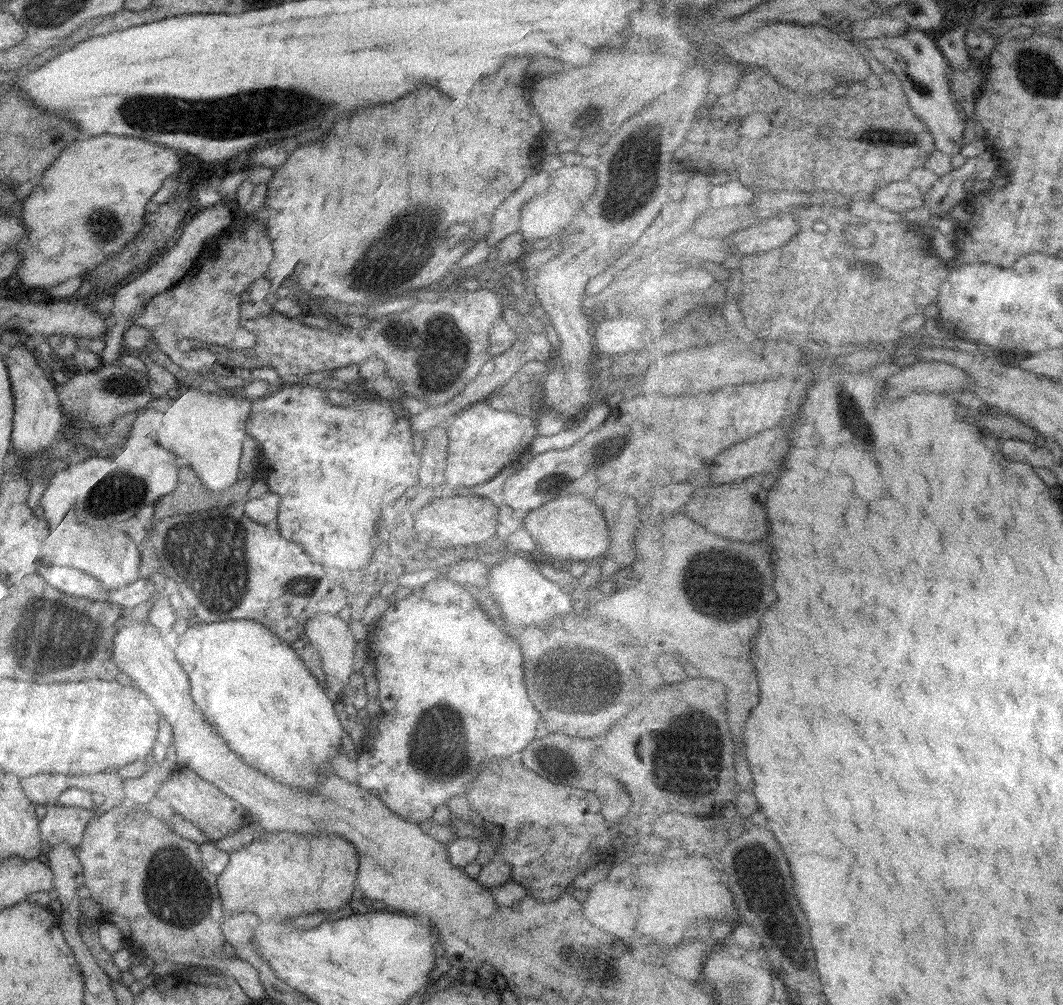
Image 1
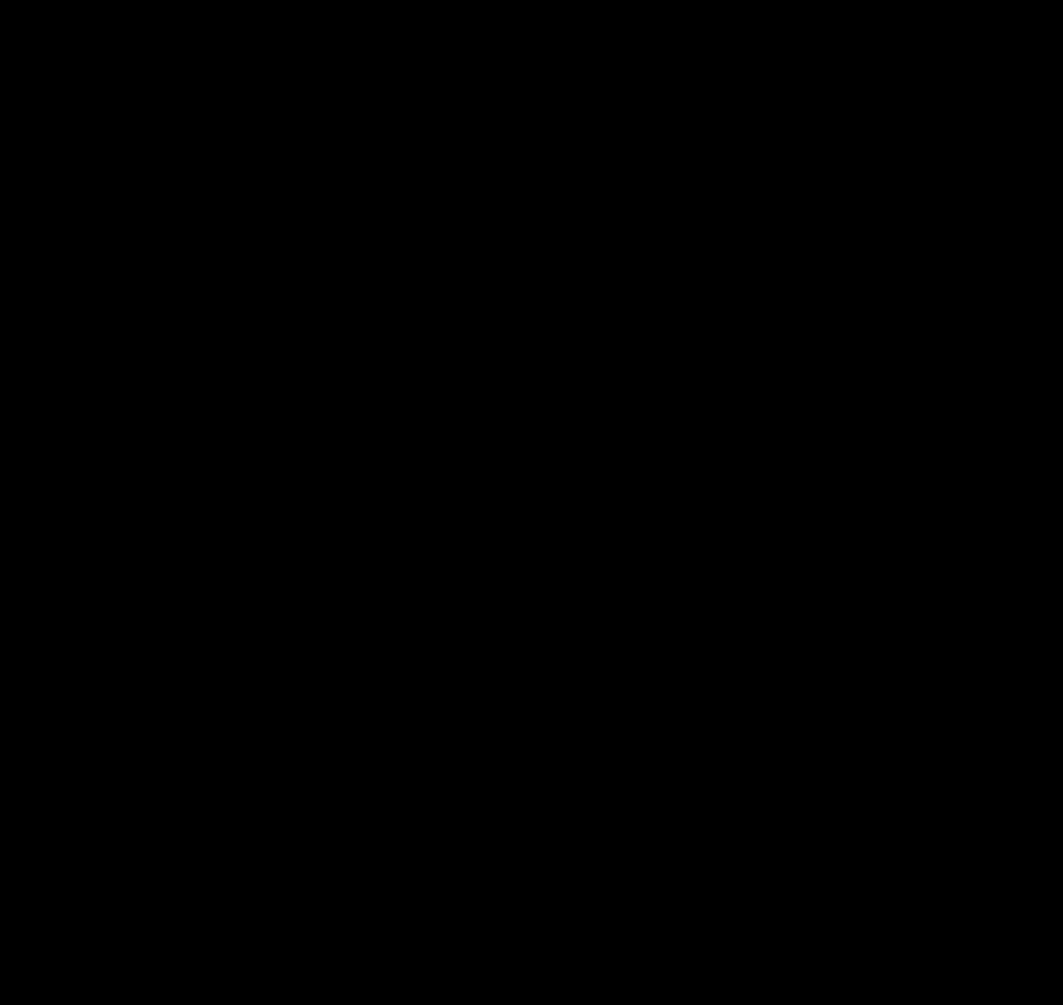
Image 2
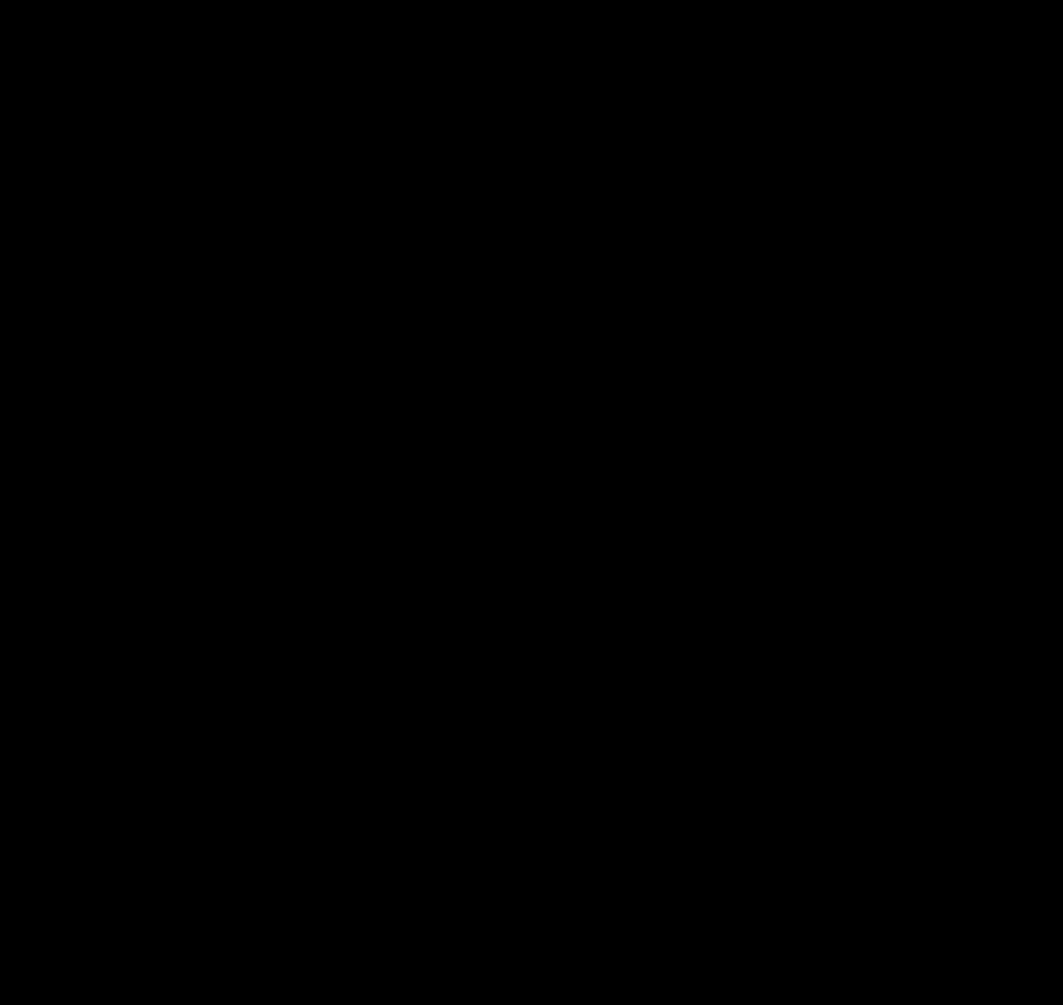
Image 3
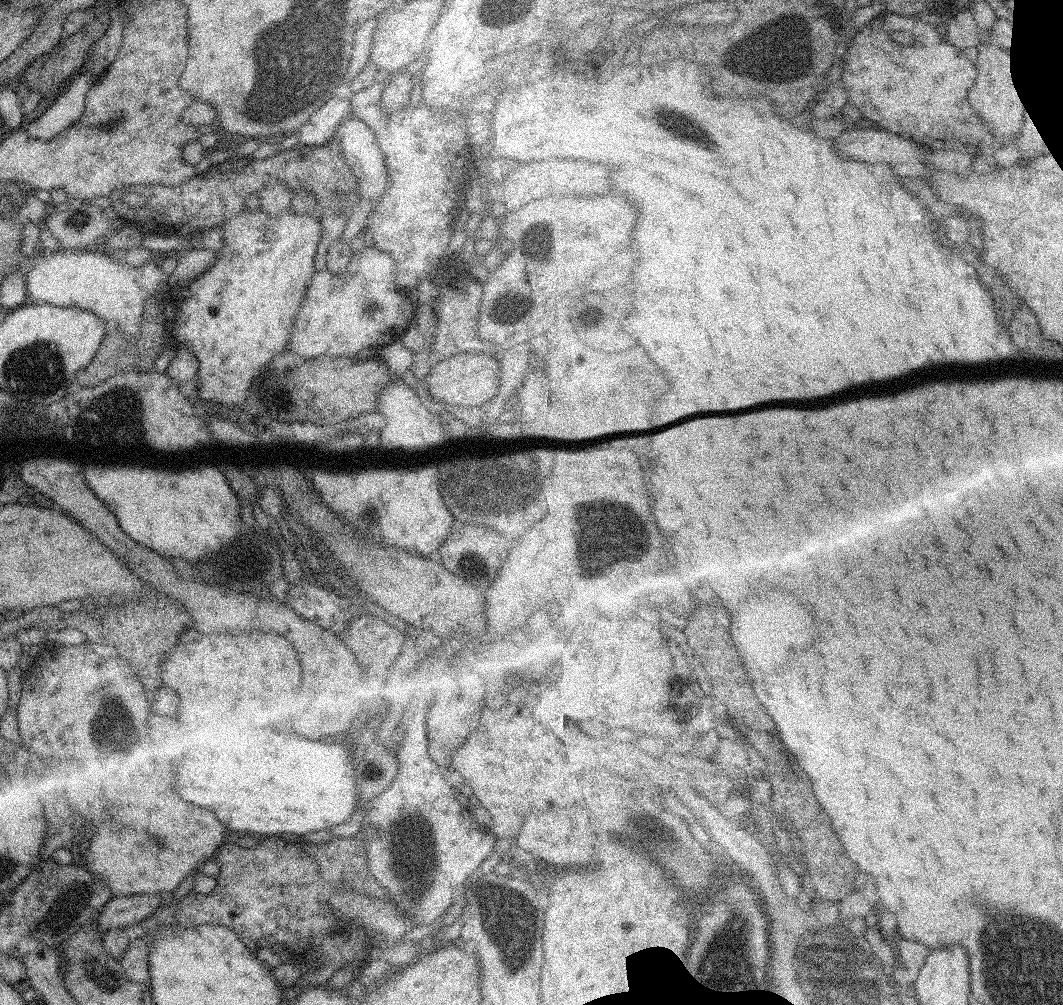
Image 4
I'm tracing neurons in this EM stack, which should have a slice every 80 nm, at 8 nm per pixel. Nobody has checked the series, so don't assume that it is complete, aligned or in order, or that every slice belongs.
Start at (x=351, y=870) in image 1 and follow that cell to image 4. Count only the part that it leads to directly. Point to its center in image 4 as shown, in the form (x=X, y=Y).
(x=243, y=687)

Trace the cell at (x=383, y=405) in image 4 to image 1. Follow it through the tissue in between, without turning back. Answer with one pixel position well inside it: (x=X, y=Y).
(x=526, y=598)

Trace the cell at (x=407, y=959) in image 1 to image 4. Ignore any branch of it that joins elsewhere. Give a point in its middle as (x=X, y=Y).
(x=257, y=781)

